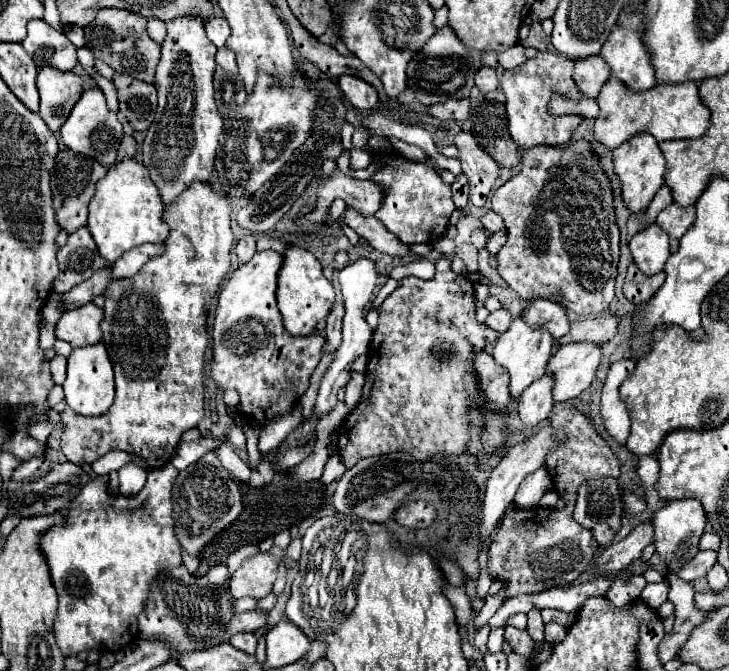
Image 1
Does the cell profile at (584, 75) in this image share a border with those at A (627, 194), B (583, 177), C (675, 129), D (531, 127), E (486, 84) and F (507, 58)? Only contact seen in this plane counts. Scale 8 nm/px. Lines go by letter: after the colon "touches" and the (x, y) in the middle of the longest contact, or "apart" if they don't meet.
A: apart
B: apart
C: touches (603, 86)
D: touches (573, 81)
E: apart
F: apart

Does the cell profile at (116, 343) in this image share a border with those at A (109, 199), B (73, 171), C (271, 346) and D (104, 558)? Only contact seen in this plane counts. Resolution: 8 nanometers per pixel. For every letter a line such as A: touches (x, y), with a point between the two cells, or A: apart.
A: touches (165, 223)
B: apart
C: touches (220, 286)
D: touches (160, 467)

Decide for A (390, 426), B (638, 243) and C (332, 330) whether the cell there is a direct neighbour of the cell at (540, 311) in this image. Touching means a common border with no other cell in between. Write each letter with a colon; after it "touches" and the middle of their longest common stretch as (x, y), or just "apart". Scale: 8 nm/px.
A: apart
B: apart
C: apart

